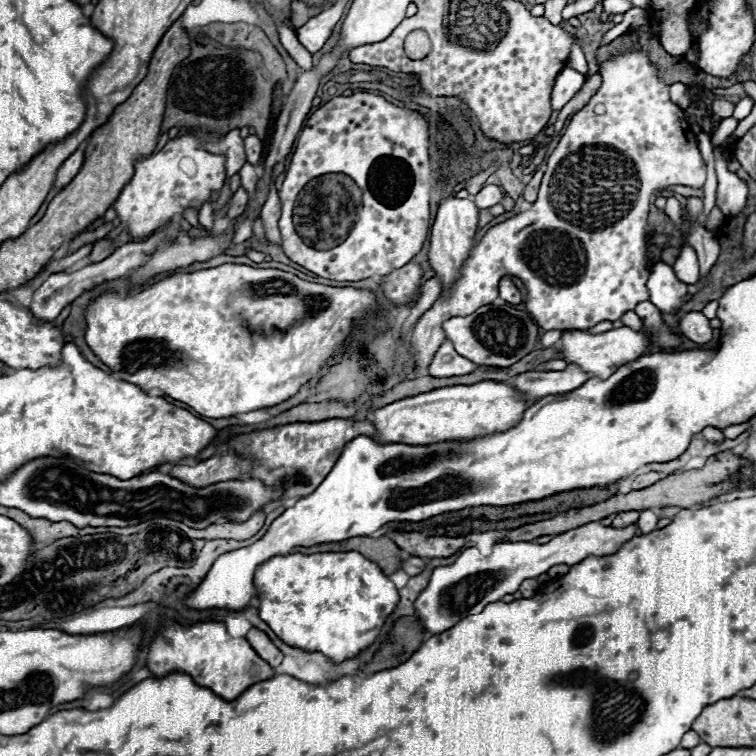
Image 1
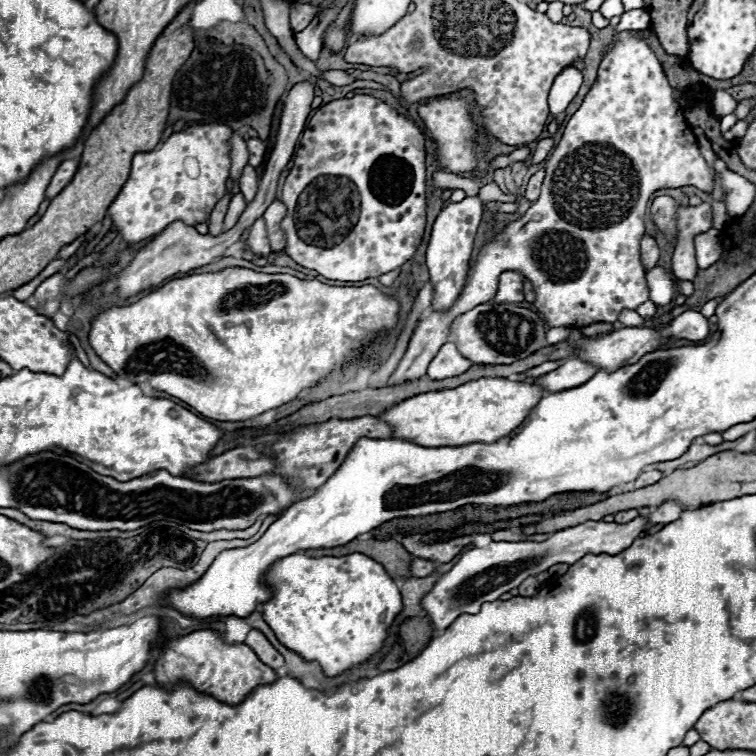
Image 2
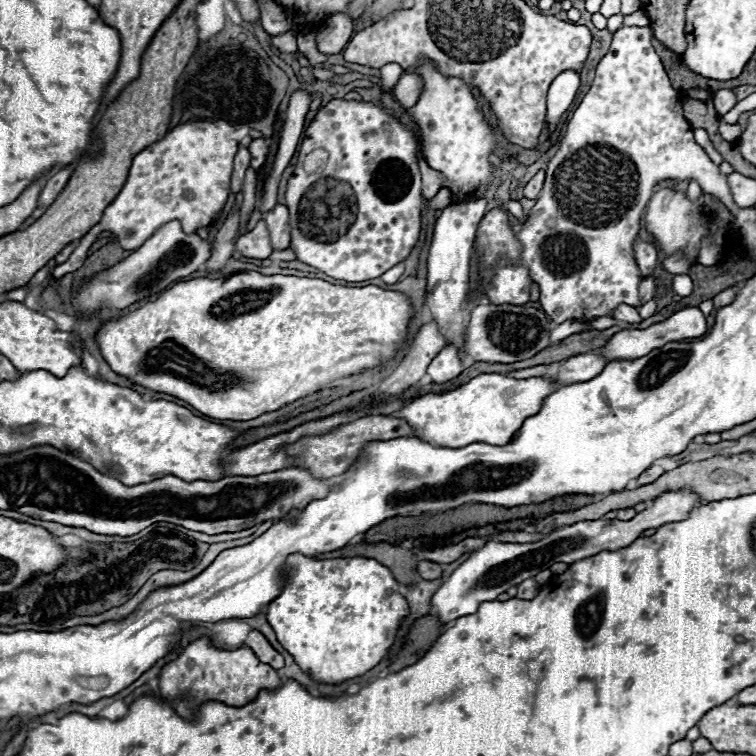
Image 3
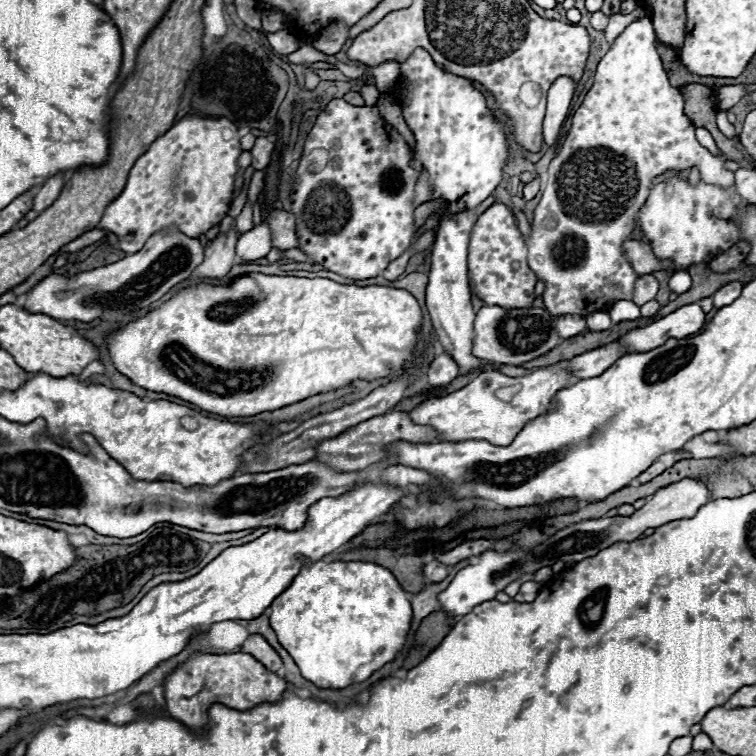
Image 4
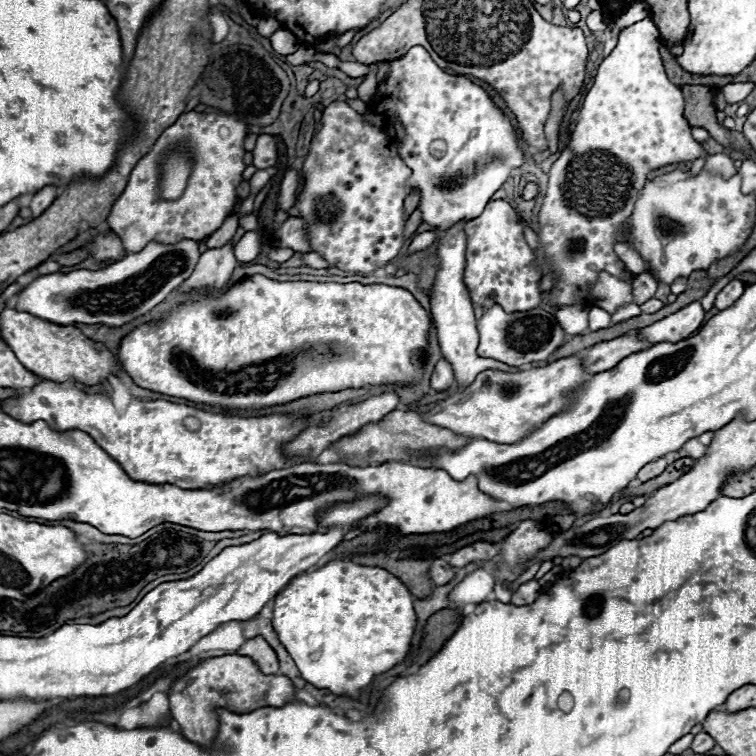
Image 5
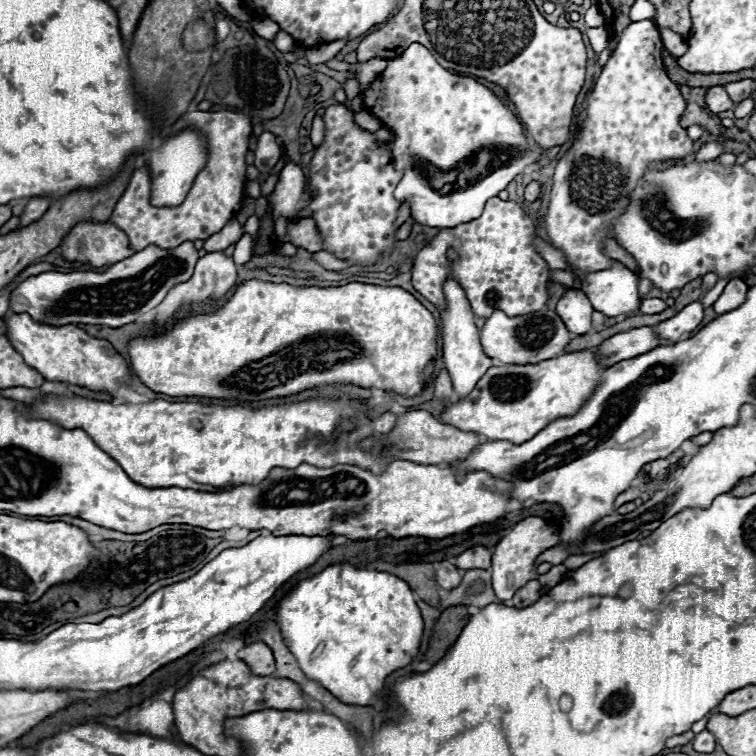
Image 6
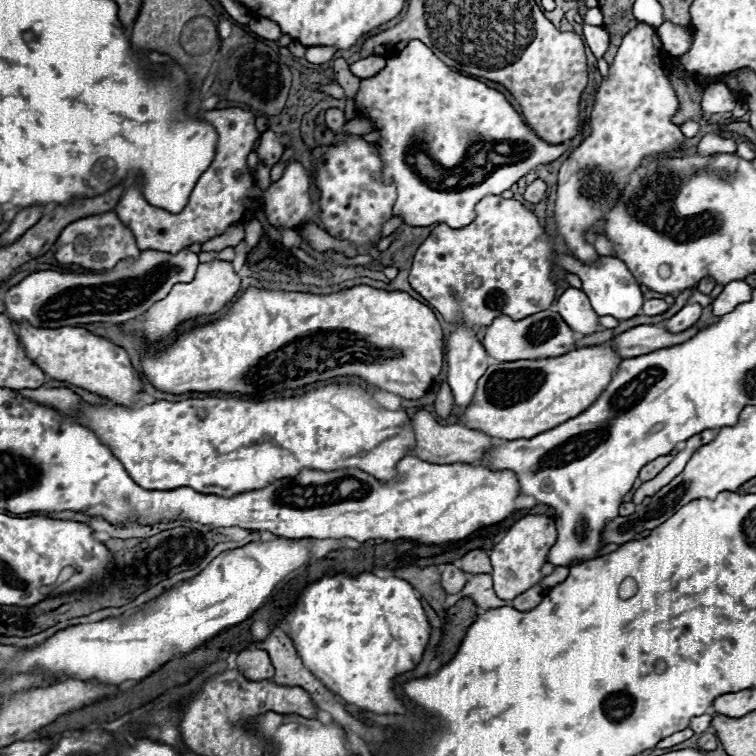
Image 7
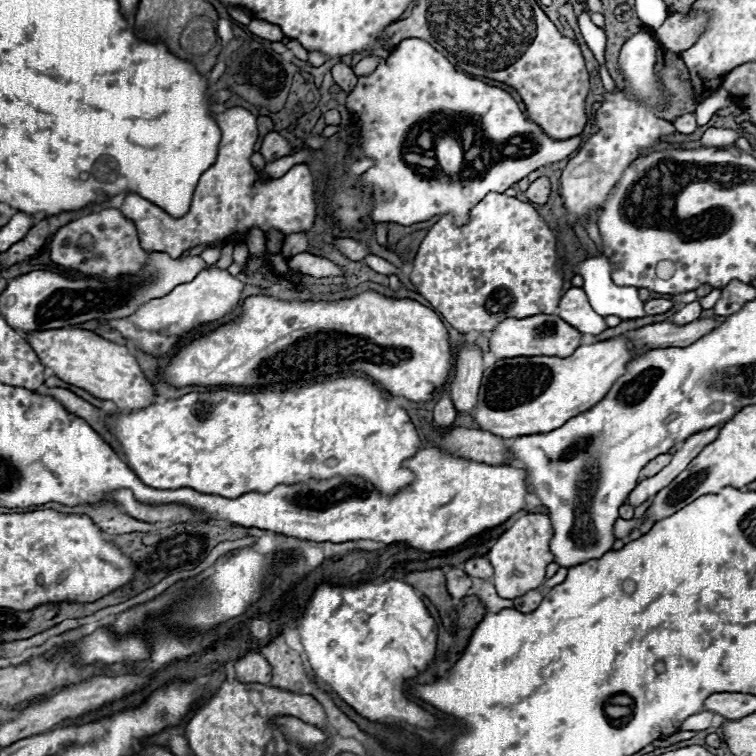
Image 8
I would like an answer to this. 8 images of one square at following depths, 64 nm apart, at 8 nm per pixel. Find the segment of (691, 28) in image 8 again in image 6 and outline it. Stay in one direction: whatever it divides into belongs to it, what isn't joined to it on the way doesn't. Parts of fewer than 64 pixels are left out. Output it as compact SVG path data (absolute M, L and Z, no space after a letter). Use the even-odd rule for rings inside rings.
M660 30L660 36L662 36L662 42L664 42L664 48L676 58L680 58L684 54L684 50L688 48L686 36L680 36L672 30Z

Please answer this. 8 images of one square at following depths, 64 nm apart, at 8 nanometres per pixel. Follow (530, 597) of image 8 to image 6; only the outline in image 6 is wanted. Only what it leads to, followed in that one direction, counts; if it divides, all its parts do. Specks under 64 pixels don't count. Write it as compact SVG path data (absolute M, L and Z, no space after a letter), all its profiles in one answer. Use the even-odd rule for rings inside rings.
M530 580L526 586L522 586L516 594L514 594L514 598L510 600L510 604L512 606L516 606L516 608L526 608L526 606L530 606L532 602L536 602L538 598L540 598L540 584L536 582L536 580Z

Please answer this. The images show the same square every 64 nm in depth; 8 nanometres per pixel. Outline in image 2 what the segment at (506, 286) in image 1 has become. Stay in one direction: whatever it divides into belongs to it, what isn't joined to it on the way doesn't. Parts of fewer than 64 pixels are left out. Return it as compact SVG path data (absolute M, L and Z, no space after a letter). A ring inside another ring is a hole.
M518 272L500 274L500 284L498 284L498 292L494 296L494 302L504 302L504 304L522 302L524 300L522 280L524 280L524 276L518 274Z

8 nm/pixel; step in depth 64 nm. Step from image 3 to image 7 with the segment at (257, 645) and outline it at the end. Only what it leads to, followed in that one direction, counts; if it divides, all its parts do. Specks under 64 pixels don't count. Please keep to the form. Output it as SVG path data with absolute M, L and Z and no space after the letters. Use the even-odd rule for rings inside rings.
M260 648L242 650L236 658L236 664L248 680L266 680L266 678L272 678L274 674L274 666L270 662L268 652Z

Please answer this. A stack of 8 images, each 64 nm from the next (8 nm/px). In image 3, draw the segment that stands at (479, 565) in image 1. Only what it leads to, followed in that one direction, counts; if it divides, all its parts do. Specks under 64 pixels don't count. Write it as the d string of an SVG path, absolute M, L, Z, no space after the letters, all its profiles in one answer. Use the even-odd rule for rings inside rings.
M664 492L654 500L650 508L636 514L632 520L584 520L572 526L558 528L534 544L504 544L504 542L486 542L480 550L468 554L468 558L448 576L448 580L434 592L430 604L440 624L448 624L464 614L474 614L482 602L496 600L498 594L504 594L508 588L518 586L526 578L534 578L538 572L550 568L556 562L574 564L582 558L594 556L604 550L620 550L630 546L644 530L658 528L668 522L680 522L688 512L700 504L700 498L692 492Z

